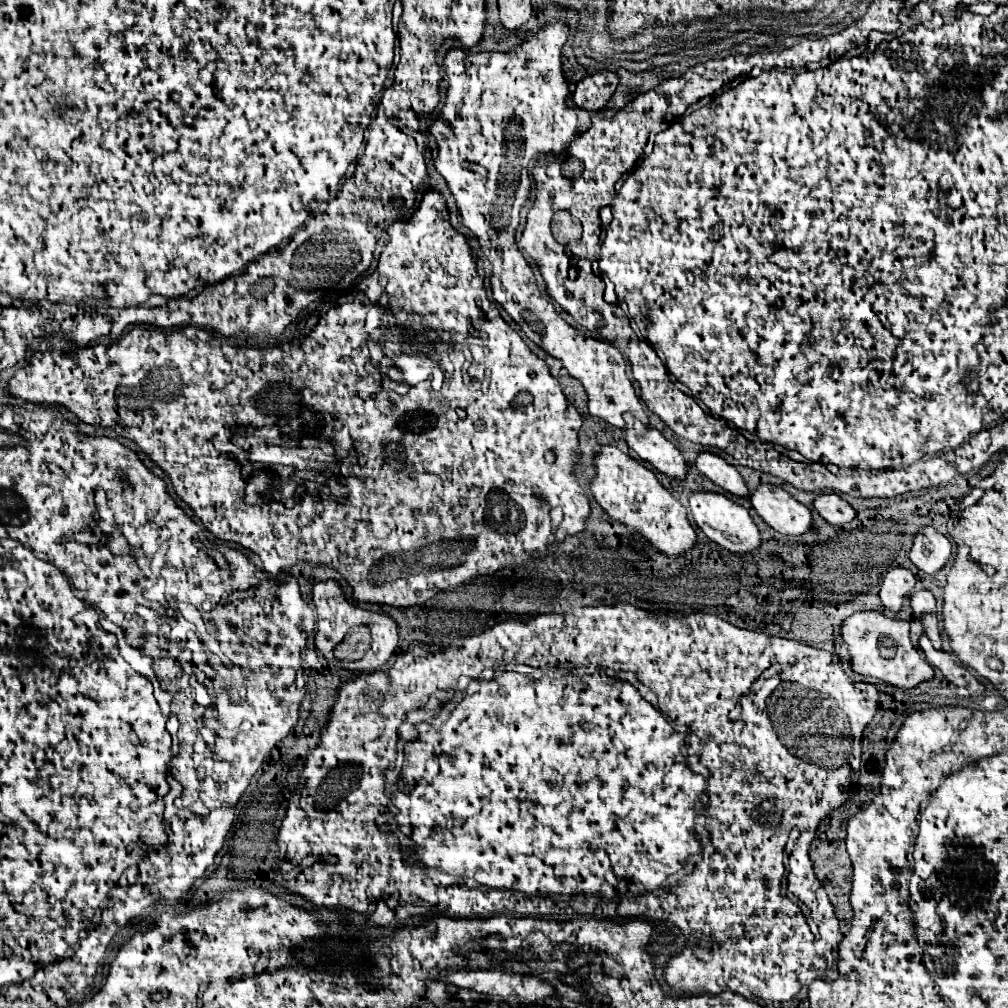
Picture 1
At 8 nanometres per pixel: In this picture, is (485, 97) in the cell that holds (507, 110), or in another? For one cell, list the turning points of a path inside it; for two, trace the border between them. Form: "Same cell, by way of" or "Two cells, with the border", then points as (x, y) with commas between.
Same cell, by way of (503, 110)

